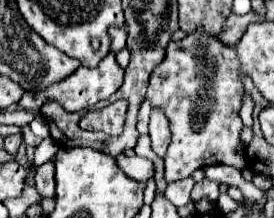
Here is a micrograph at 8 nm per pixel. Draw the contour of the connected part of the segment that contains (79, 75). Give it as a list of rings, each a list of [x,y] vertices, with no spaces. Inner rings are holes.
[[[108,53],[108,57],[104,57],[104,61],[100,61],[100,65],[96,69],[88,69],[88,67],[78,67],[72,75],[68,75],[66,79],[42,89],[42,91],[26,91],[22,95],[22,99],[18,101],[18,105],[26,111],[32,111],[36,113],[40,109],[40,105],[48,103],[48,101],[56,101],[60,103],[66,111],[86,111],[90,109],[92,105],[96,105],[98,101],[102,99],[108,99],[110,95],[114,95],[120,85],[122,85],[122,75],[124,71],[118,67],[116,63],[116,55],[114,53]]]

